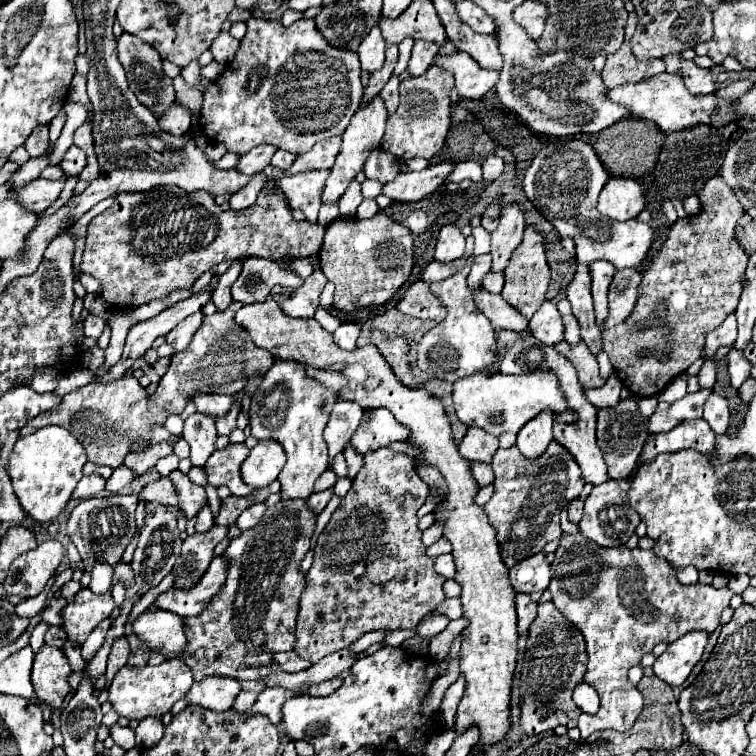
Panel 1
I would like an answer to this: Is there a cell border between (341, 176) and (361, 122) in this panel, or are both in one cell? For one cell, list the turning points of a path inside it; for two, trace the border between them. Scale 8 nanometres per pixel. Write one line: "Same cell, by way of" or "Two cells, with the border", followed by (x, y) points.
Same cell, by way of (355, 149)

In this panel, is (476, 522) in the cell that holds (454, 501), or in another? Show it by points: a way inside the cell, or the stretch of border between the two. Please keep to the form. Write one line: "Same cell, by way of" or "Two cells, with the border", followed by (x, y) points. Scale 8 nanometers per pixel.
Same cell, by way of (465, 512)

